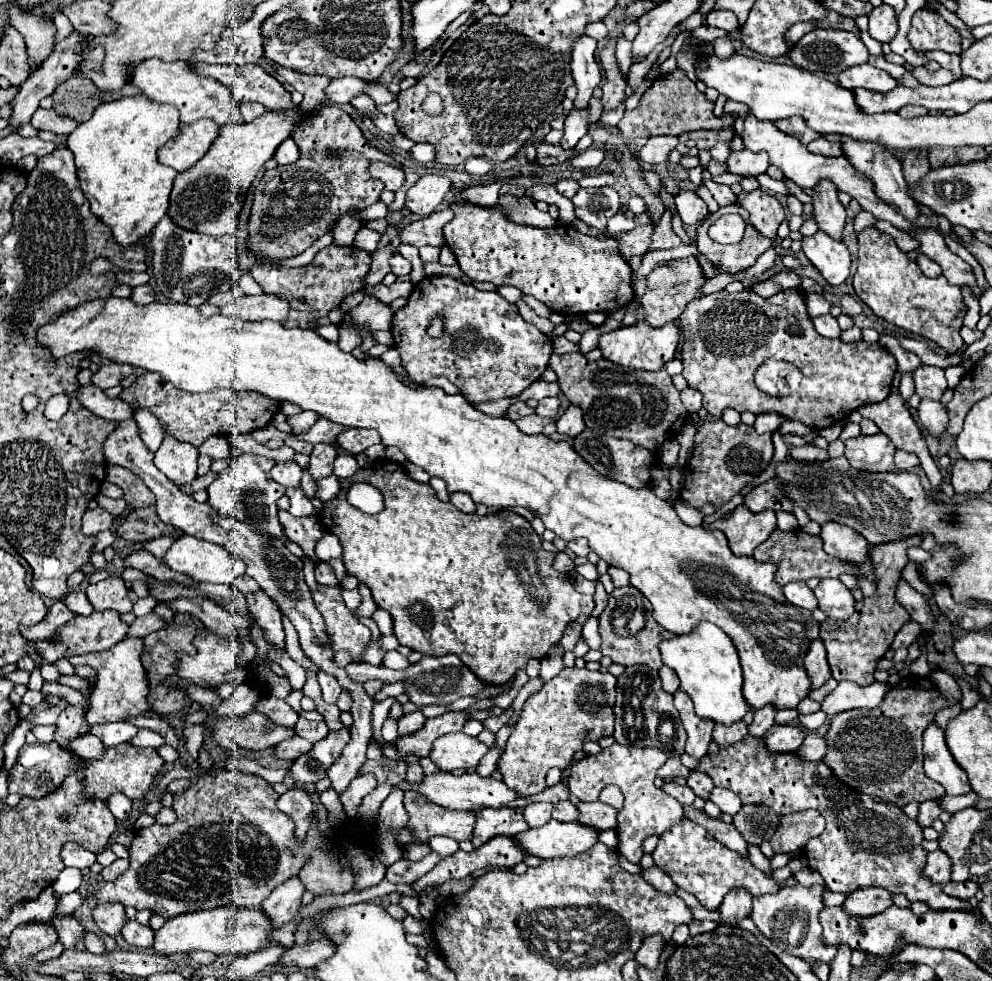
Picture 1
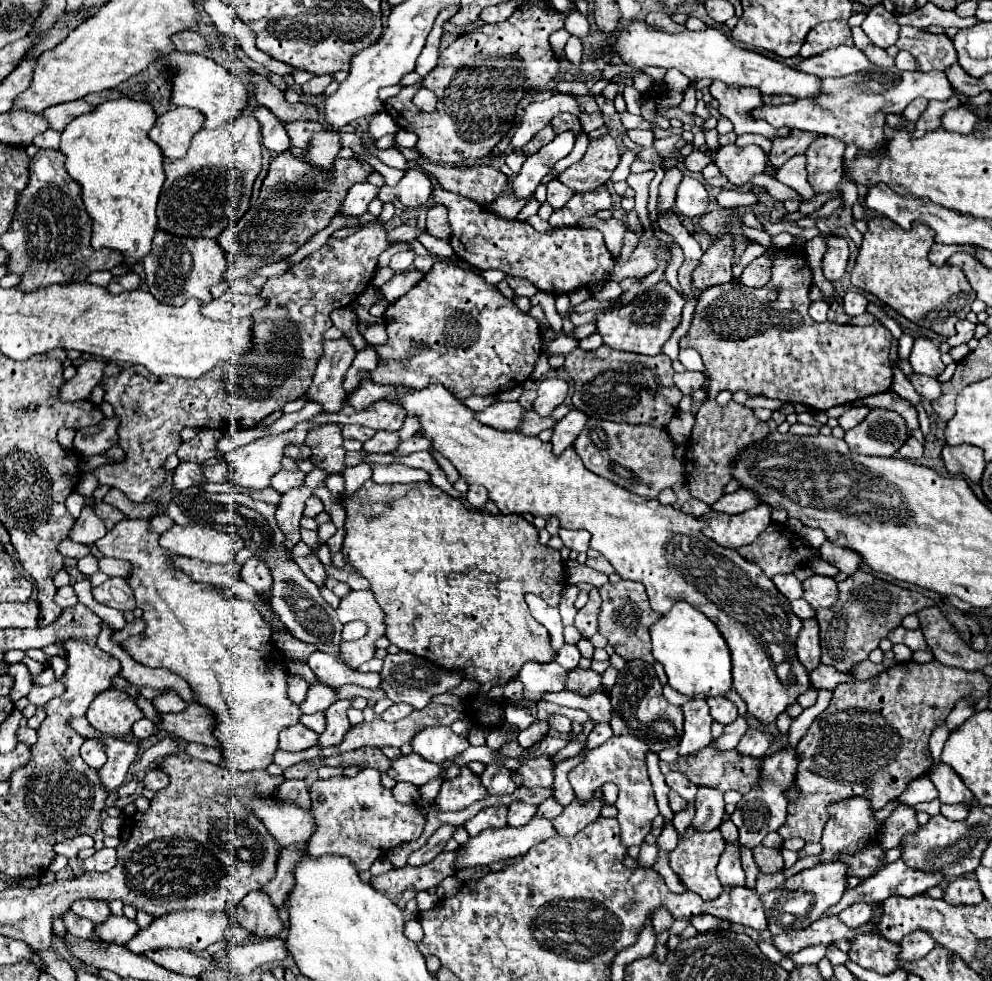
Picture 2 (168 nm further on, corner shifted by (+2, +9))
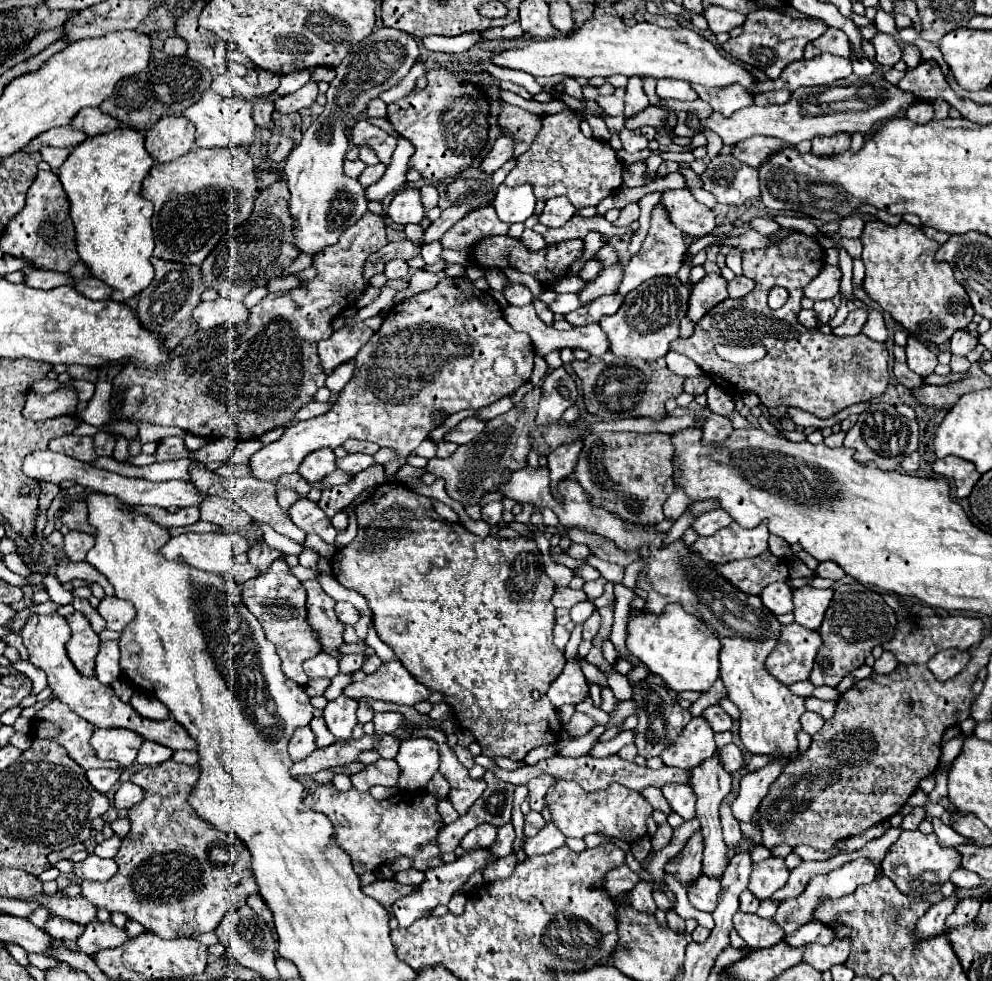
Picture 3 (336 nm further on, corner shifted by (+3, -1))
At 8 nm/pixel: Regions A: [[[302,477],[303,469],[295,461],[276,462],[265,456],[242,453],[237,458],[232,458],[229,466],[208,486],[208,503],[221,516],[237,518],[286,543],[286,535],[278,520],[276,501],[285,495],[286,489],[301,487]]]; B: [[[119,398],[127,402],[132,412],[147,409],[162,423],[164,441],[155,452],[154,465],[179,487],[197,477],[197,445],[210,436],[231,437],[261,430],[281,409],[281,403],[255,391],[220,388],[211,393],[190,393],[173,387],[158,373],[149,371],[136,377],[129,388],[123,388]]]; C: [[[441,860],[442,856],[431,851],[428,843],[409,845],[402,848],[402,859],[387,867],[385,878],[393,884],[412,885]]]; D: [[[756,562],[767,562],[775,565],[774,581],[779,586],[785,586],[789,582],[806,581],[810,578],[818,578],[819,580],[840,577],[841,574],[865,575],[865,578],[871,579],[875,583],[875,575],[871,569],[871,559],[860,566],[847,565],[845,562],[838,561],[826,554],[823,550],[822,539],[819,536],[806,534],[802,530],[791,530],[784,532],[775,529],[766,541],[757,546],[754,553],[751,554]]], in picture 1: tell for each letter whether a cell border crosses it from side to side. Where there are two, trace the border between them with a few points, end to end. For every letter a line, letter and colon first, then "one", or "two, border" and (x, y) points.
A: two, border (277, 462), (270, 470), (270, 478), (285, 489)
B: two, border (165, 433), (167, 432), (177, 441), (196, 445)
C: two, border (430, 851), (416, 860), (402, 858)
D: one

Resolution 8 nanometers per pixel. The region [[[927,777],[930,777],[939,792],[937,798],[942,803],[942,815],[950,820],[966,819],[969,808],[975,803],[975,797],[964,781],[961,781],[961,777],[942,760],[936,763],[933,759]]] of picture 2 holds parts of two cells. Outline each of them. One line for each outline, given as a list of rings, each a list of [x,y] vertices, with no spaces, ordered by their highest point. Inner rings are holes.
[[[931,760],[931,766],[927,773],[936,790],[939,792],[940,803],[946,805],[957,805],[957,803],[967,803],[968,806],[973,806],[975,797],[972,791],[968,789],[961,777],[953,772],[949,765],[945,765],[942,760],[935,762]]]
[[[957,803],[957,805],[942,804],[940,812],[950,820],[963,820],[968,816],[970,806],[967,803]]]

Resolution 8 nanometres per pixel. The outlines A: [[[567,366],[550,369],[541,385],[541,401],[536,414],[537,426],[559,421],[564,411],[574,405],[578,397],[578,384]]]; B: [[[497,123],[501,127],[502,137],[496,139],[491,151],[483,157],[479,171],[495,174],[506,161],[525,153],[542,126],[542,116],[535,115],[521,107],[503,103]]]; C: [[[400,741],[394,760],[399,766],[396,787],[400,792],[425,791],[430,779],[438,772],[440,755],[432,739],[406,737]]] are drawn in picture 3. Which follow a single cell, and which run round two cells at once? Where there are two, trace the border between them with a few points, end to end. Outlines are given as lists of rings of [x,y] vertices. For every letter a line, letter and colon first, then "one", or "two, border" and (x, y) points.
A: one
B: two, border (503, 136), (508, 135), (513, 140), (514, 155)
C: one

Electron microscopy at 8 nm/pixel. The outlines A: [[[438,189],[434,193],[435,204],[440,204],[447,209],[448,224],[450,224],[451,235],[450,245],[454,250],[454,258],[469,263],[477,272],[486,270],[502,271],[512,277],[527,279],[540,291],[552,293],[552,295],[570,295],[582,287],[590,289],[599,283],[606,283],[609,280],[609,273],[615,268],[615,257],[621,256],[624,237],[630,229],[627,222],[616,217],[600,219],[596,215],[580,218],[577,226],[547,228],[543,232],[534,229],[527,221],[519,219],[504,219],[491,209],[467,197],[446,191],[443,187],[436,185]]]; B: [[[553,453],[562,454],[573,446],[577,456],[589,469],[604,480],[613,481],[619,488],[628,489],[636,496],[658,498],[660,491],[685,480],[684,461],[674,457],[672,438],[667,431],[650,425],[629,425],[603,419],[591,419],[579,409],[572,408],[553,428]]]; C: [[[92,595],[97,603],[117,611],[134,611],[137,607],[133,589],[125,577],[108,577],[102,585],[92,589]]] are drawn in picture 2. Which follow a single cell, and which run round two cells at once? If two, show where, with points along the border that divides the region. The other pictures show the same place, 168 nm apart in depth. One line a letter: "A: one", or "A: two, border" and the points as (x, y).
A: two, border (577, 226), (596, 229), (602, 235), (607, 250), (614, 258)
B: two, border (589, 418), (583, 424), (573, 445)
C: one

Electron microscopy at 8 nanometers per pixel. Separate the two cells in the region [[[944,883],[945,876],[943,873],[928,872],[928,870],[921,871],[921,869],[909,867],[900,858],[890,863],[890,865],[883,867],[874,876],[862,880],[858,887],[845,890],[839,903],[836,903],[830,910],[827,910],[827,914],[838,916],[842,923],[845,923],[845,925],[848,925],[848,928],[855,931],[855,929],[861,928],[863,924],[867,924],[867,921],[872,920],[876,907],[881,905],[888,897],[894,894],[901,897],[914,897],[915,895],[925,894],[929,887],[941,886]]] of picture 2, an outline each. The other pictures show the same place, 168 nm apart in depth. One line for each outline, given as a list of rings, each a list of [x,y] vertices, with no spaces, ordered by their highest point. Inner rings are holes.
[[[902,858],[897,859],[890,865],[886,865],[875,873],[874,876],[869,877],[866,880],[862,880],[862,883],[858,887],[845,890],[843,897],[840,898],[839,903],[836,903],[830,910],[827,910],[828,915],[839,915],[840,911],[847,908],[848,905],[857,904],[857,902],[879,902],[881,905],[883,901],[891,897],[892,895],[900,895],[901,897],[914,897],[915,895],[925,894],[925,891],[929,887],[936,885],[941,886],[945,883],[945,876],[943,873],[928,872],[928,870],[921,871],[921,869],[909,867],[905,864]]]
[[[873,901],[857,902],[857,904],[848,905],[837,916],[842,920],[842,923],[848,925],[848,928],[855,931],[855,929],[861,928],[863,924],[867,924],[867,921],[872,920],[872,915],[879,905],[879,902]]]

